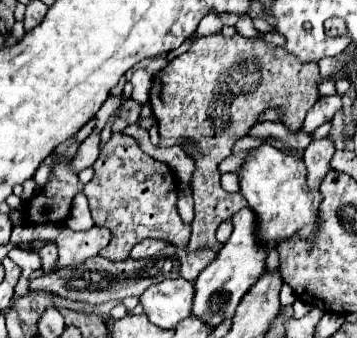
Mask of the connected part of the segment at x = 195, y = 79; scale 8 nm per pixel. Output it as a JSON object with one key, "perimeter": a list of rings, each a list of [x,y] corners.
{"perimeter":[[[221,34],[197,38],[185,54],[171,60],[153,76],[149,102],[157,118],[161,146],[181,144],[185,136],[197,144],[197,154],[193,158],[197,170],[191,178],[195,220],[185,250],[193,252],[203,250],[205,246],[221,250],[223,244],[215,240],[217,226],[247,206],[241,194],[229,194],[219,184],[221,174],[217,164],[231,154],[233,144],[245,136],[257,122],[257,116],[271,106],[279,106],[283,110],[283,124],[297,132],[305,114],[319,100],[321,82],[325,82],[325,78],[321,78],[317,64],[301,64],[297,56],[283,48],[269,46],[259,38],[243,38],[239,34],[231,38],[223,38]]]}

